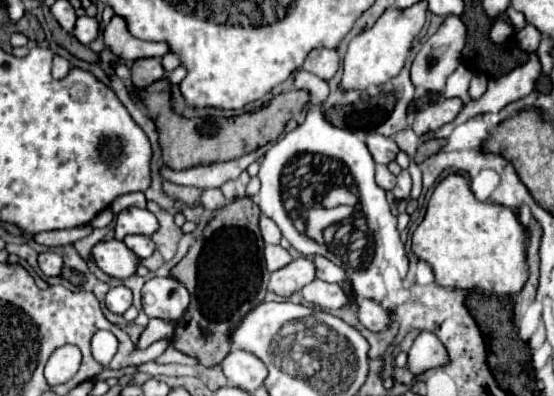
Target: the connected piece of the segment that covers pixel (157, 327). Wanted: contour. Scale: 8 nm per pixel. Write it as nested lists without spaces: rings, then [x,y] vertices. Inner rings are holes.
[[[157,318],[149,320],[147,328],[141,332],[139,340],[135,342],[135,348],[147,348],[147,346],[151,346],[153,342],[157,342],[161,338],[171,338],[173,328],[175,328],[173,322],[163,322],[163,320],[157,320]]]

